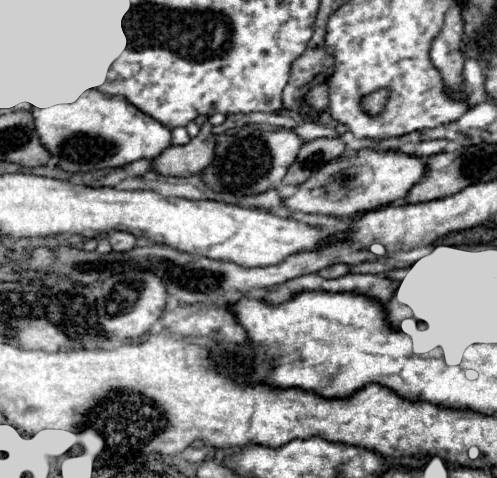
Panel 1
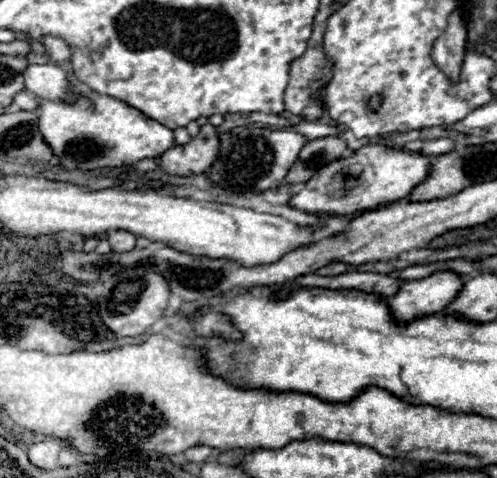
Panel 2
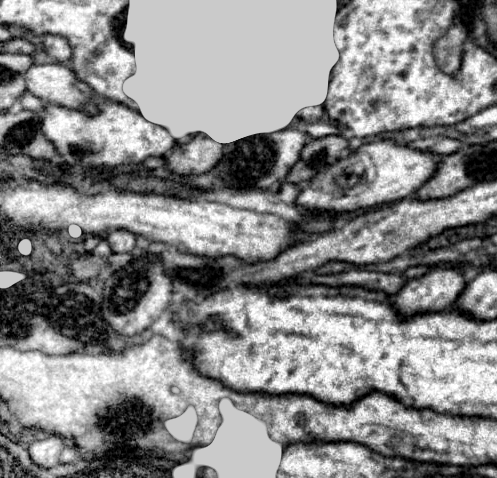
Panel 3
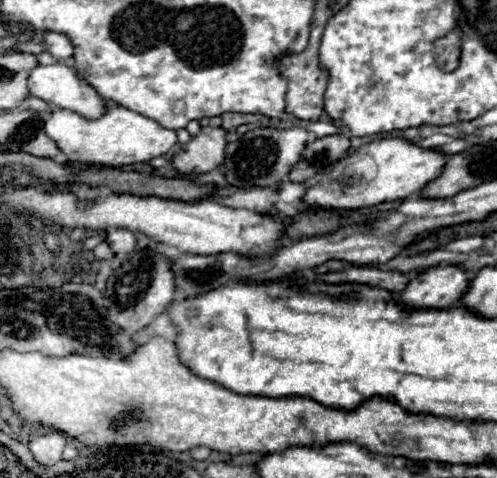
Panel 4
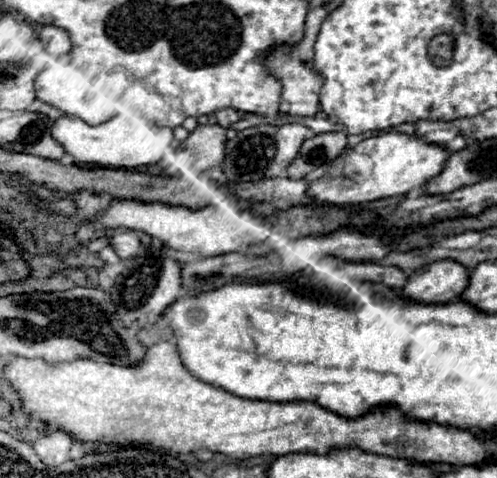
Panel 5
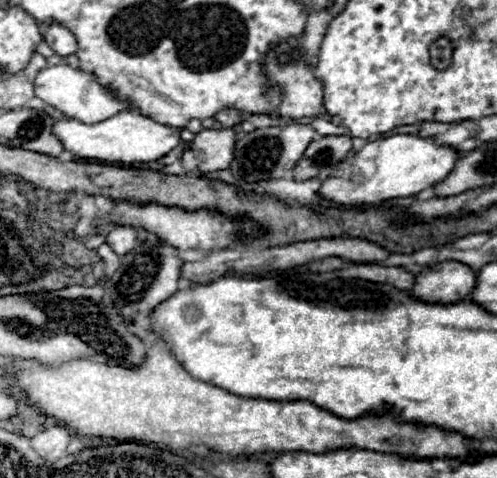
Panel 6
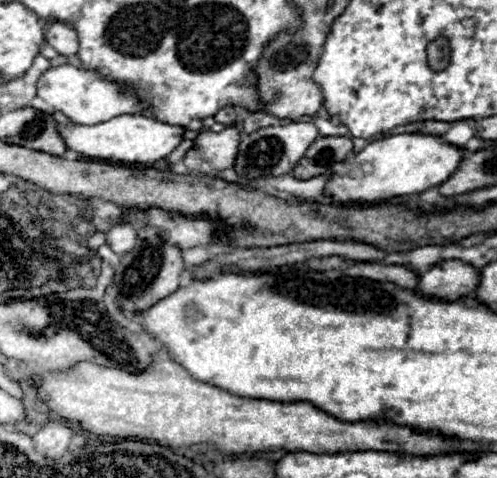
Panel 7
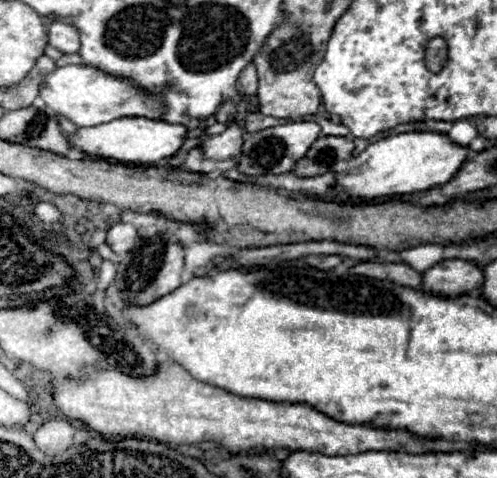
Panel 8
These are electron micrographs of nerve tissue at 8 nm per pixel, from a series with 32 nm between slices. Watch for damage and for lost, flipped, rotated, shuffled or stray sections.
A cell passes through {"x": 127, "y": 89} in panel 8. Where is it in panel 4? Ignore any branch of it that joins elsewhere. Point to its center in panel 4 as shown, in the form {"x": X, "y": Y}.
{"x": 59, "y": 86}

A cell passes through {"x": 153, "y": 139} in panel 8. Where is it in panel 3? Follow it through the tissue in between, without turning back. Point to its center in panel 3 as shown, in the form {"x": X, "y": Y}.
{"x": 116, "y": 136}

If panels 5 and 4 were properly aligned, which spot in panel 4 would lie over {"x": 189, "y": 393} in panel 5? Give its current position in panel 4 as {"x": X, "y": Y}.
{"x": 185, "y": 390}

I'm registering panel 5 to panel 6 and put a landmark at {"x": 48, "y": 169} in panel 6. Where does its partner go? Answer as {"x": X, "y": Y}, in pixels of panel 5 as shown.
{"x": 52, "y": 172}

